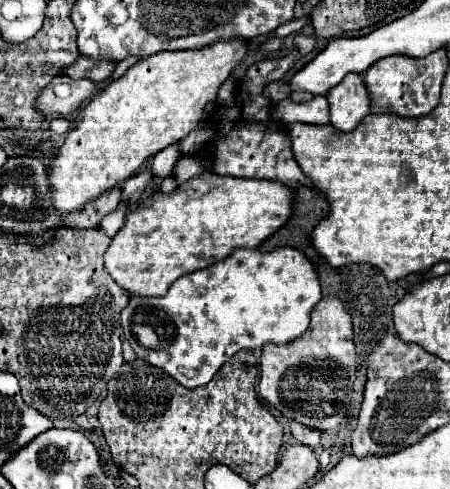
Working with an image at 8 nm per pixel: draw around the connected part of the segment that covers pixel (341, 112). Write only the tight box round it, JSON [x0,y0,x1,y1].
[326,75,370,131]

